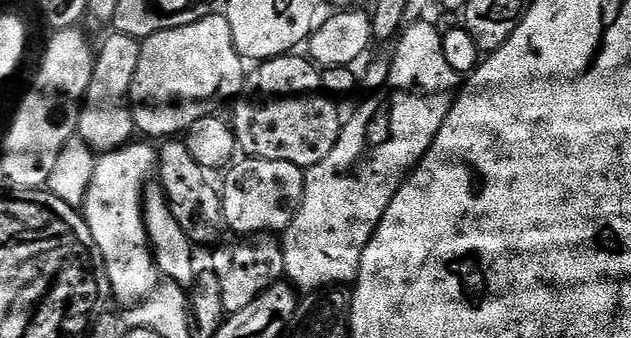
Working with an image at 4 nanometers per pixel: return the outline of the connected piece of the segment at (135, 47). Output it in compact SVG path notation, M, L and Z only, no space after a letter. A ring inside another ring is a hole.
M110 32L99 45L94 60L92 80L86 89L78 111L77 137L94 152L119 150L135 137L134 117L130 111L130 89L136 76L136 64L140 64L142 42L137 38Z

